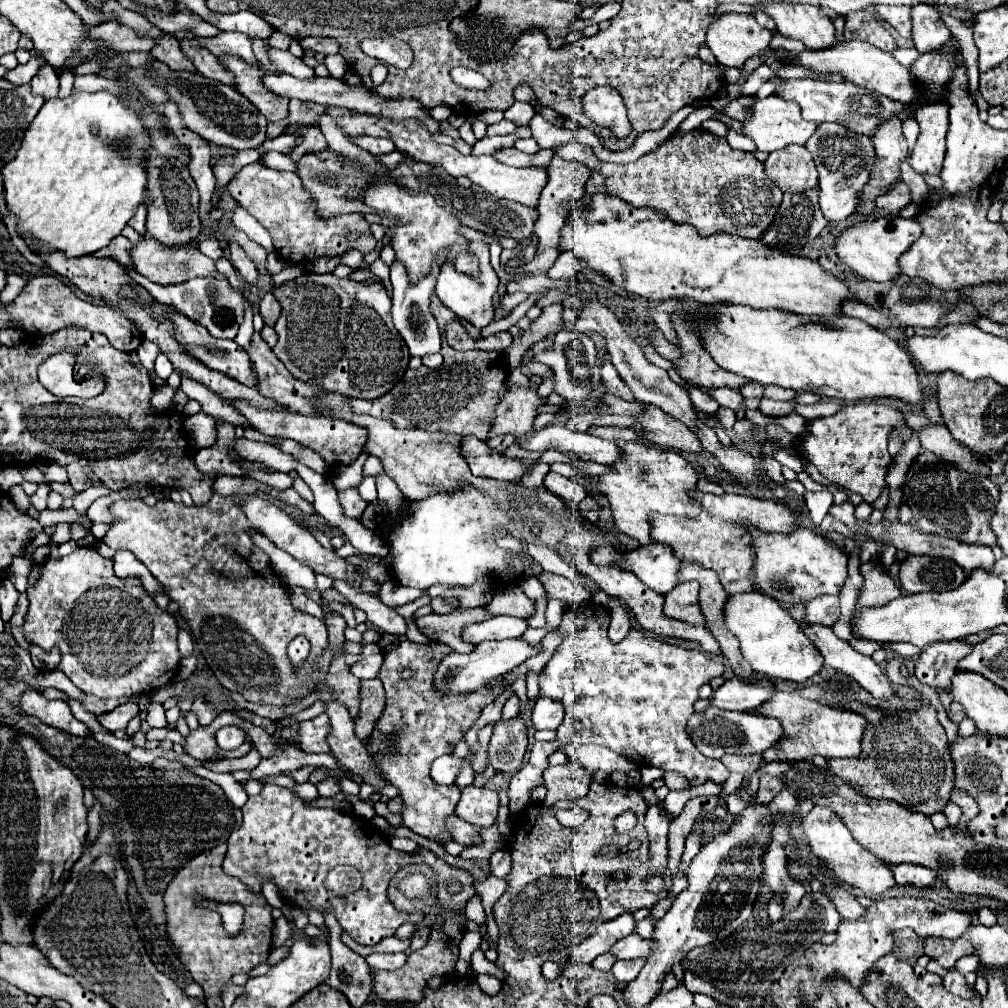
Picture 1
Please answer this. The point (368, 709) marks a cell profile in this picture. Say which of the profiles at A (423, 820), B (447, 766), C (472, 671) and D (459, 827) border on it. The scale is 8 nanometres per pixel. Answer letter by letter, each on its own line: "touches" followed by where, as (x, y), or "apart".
A: touches (382, 710)
B: apart
C: apart
D: apart

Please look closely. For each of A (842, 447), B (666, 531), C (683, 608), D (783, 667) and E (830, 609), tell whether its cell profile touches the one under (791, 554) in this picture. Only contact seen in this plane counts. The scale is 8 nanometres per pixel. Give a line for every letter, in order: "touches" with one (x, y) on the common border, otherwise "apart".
A: apart
B: touches (753, 563)
C: apart
D: touches (770, 596)
E: touches (821, 595)

